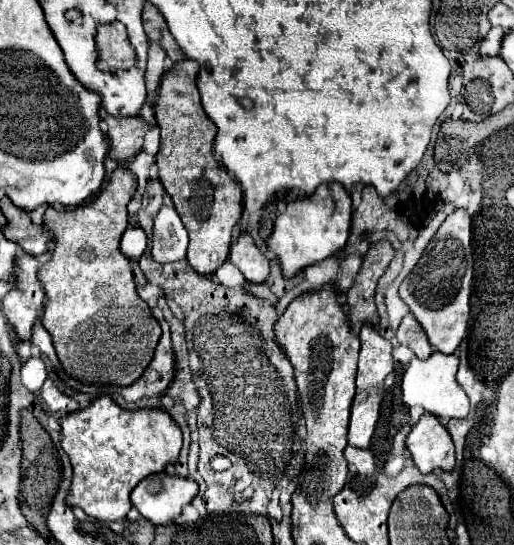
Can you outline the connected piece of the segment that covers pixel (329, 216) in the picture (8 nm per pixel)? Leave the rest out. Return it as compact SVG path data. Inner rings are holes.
M323 184L313 196L287 204L287 210L277 216L273 234L267 242L267 248L275 252L281 262L283 276L295 278L307 266L317 264L343 250L351 232L351 214L351 198L341 184Z

